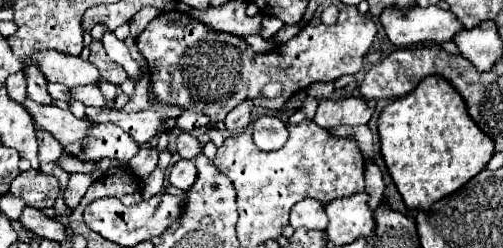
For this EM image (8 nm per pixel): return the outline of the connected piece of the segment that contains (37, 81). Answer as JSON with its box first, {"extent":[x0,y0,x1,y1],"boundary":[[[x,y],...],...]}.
{"extent":[25,64,53,104],"boundary":[[[35,64],[25,65],[25,80],[27,80],[27,96],[37,104],[51,104],[53,98],[47,92],[47,78]]]}

